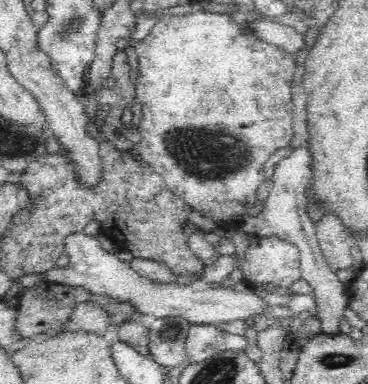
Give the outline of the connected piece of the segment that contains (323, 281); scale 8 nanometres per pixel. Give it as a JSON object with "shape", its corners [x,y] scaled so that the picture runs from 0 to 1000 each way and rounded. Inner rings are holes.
{"shape":[[[818,380],[796,388],[783,409],[764,417],[747,435],[739,461],[742,484],[709,557],[698,565],[658,568],[647,596],[709,620],[755,620],[810,646],[821,727],[848,745],[851,773],[861,789],[861,820],[872,836],[872,862],[910,872],[921,867],[924,841],[935,831],[935,799],[946,794],[946,771],[940,745],[921,732],[910,706],[902,706],[880,674],[861,625],[861,583],[837,557],[832,492],[845,482],[851,461],[842,419],[842,391]]]}

